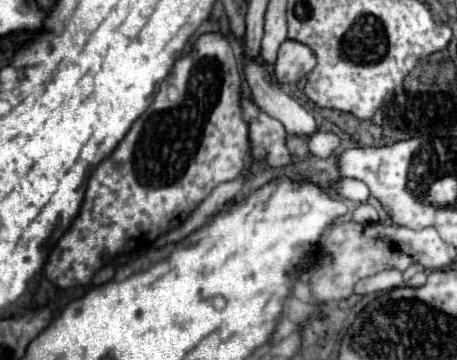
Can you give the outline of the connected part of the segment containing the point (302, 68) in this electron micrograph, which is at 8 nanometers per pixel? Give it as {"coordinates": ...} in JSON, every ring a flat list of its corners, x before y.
{"coordinates":[[287,39,279,47,279,57,275,61,275,77,279,83,297,83,311,71,311,67,315,67,315,57,303,43]]}

